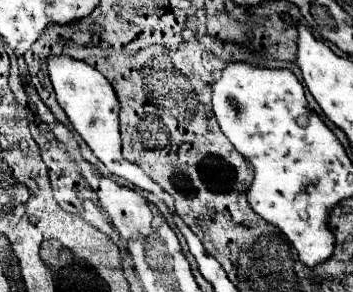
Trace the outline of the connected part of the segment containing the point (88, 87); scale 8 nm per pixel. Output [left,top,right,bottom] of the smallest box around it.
[47,56,173,210]

